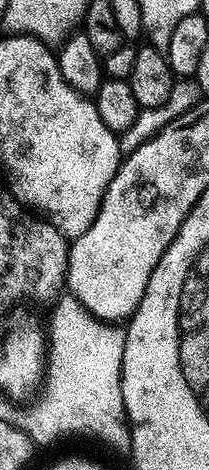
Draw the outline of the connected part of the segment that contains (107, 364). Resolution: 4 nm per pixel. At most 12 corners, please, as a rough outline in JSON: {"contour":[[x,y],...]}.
{"contour":[[71,294],[52,308],[33,445],[132,447],[124,332]]}

